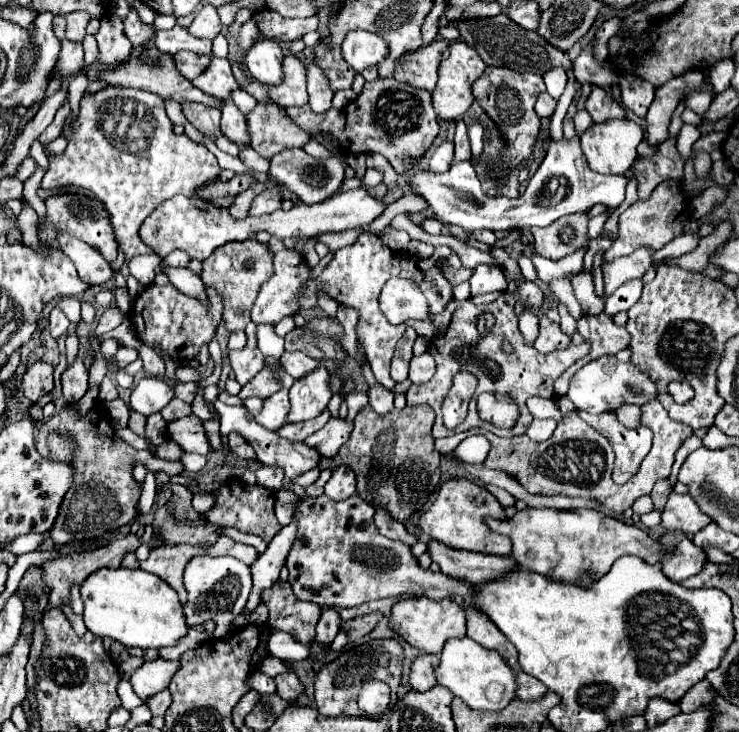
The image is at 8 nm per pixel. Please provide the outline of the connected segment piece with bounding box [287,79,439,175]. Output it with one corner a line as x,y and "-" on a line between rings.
377,79
365,83
363,93
343,109
329,109
327,113
313,113
309,105
289,107
287,115
307,133
331,133
339,139
343,153
381,153
389,159
393,169
401,175
411,169
413,161
421,159
439,135
439,119
431,105
431,95
423,89
415,89
397,79

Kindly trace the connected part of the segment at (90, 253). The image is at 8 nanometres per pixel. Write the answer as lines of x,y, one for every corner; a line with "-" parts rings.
61,233
57,237
57,241
59,241
63,253
75,263
79,277
87,285
103,285
113,277
111,265
103,259
103,255
95,247
91,247
91,245
83,243
81,239
75,239
67,233

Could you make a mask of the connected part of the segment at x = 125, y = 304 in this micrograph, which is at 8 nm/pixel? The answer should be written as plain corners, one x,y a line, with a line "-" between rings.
115,287
115,293
117,293
117,305
121,307
121,311
123,313
129,313
131,303
133,303
133,297
125,289
119,289
119,287

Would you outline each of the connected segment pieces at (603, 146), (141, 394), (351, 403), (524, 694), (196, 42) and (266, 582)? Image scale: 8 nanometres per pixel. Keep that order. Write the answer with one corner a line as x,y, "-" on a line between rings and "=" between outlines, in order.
611,119
605,123
591,125
581,133
581,149
587,163
597,173
625,173
637,159
637,145
643,141
643,129
629,119
=
147,377
141,379
139,385
133,389
129,405
141,415
153,415
159,413
171,399
173,399
173,387
167,381
=
368,390
351,393
346,396
345,402
348,407
348,414
346,419
348,421
353,421
357,413
368,405
=
519,671
517,677
519,677
519,693
517,693
517,697
523,699
523,701
543,699
545,693
549,691
541,681
537,681
535,677
531,677
531,675
523,673
523,671
=
175,25
169,31
157,31
155,47
163,53
191,51
191,53
197,53
197,55
209,55
213,41
211,39
197,39
187,31
187,27
=
291,521
289,525
285,525
269,543
267,551
263,555
257,557
257,561
251,565
251,573
253,573
253,581
255,581
255,589
251,591
251,601
247,601
247,609
245,611
253,611
259,605
259,593
265,587
271,587
277,579
279,579
279,571
283,569
287,555
293,547
293,541
297,537
297,521

